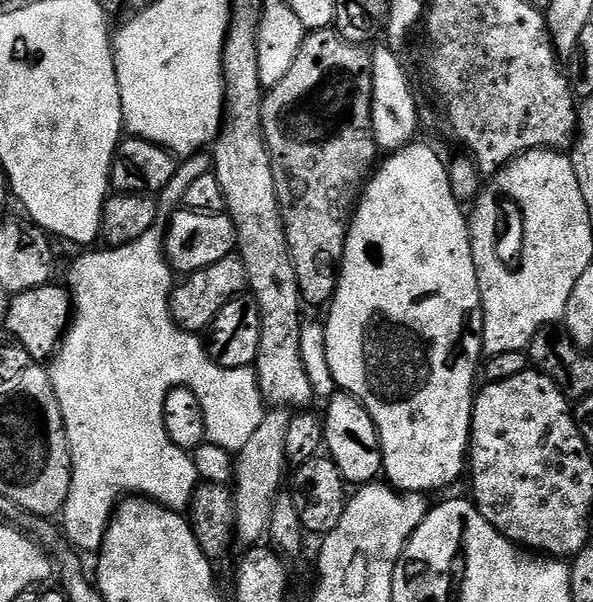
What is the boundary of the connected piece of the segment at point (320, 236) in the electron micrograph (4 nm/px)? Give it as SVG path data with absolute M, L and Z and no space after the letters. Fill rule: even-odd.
M334 29L321 31L307 31L303 37L301 49L297 49L297 57L293 65L289 65L289 73L277 81L275 87L270 88L263 97L263 136L269 149L269 157L273 165L273 177L277 185L279 208L283 214L285 233L289 241L289 249L293 257L293 265L297 269L299 278L299 293L303 296L304 304L309 308L326 308L335 297L335 290L339 287L339 268L343 265L343 250L347 240L347 229L351 225L351 216L363 194L364 186L373 174L376 166L375 134L373 133L373 117L371 116L371 102L373 101L373 69L371 68L371 51L366 46L345 41Z

